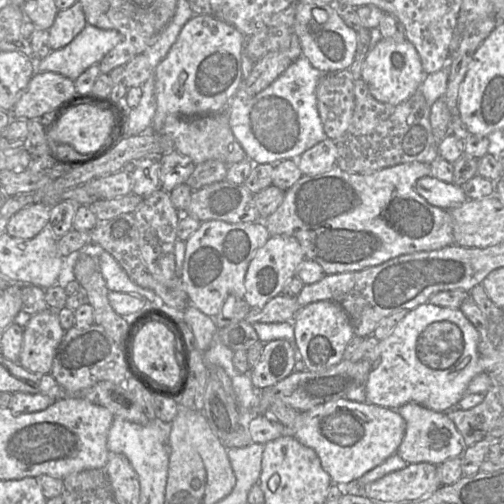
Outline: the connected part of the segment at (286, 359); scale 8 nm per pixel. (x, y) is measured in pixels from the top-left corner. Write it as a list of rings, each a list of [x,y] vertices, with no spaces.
[[[284,339],[265,343],[258,364],[250,370],[250,378],[259,391],[269,388],[294,371],[296,351],[294,344]]]

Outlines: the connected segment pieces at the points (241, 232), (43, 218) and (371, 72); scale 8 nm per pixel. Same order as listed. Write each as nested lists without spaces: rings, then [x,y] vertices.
[[[222,220],[201,222],[186,242],[181,281],[191,303],[204,314],[214,318],[230,295],[244,299],[245,275],[256,251],[270,238],[262,220],[228,223]]]
[[[35,203],[22,208],[9,219],[6,233],[25,240],[34,238],[49,224],[51,207]]]
[[[382,38],[368,53],[362,65],[362,79],[373,97],[386,104],[398,105],[409,99],[426,76],[420,56],[414,45],[408,41]]]

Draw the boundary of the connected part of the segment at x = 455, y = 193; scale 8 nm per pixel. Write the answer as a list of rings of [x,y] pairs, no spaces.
[[[424,176],[415,183],[416,192],[433,206],[450,210],[467,200],[461,186]]]

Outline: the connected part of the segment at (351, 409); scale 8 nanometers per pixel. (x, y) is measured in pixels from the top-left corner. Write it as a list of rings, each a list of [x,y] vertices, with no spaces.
[[[346,398],[317,405],[303,412],[300,418],[300,428],[296,431],[286,427],[270,415],[254,414],[246,419],[252,442],[266,444],[281,436],[292,436],[301,444],[315,450],[320,458],[322,468],[329,474],[332,483],[338,486],[356,485],[356,481],[364,474],[382,464],[394,455],[405,435],[406,422],[397,410],[381,406],[349,401]]]

